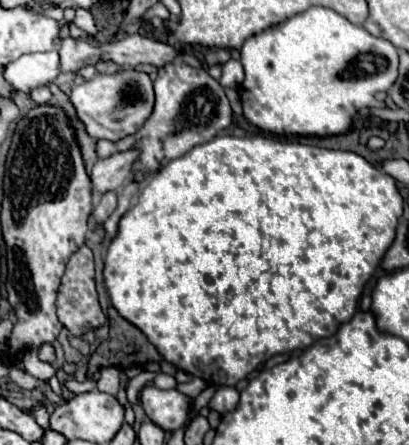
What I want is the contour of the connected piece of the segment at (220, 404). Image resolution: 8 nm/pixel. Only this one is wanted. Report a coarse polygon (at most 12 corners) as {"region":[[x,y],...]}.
{"region":[[231,386],[217,388],[207,406],[227,414],[239,402],[239,392]]}

